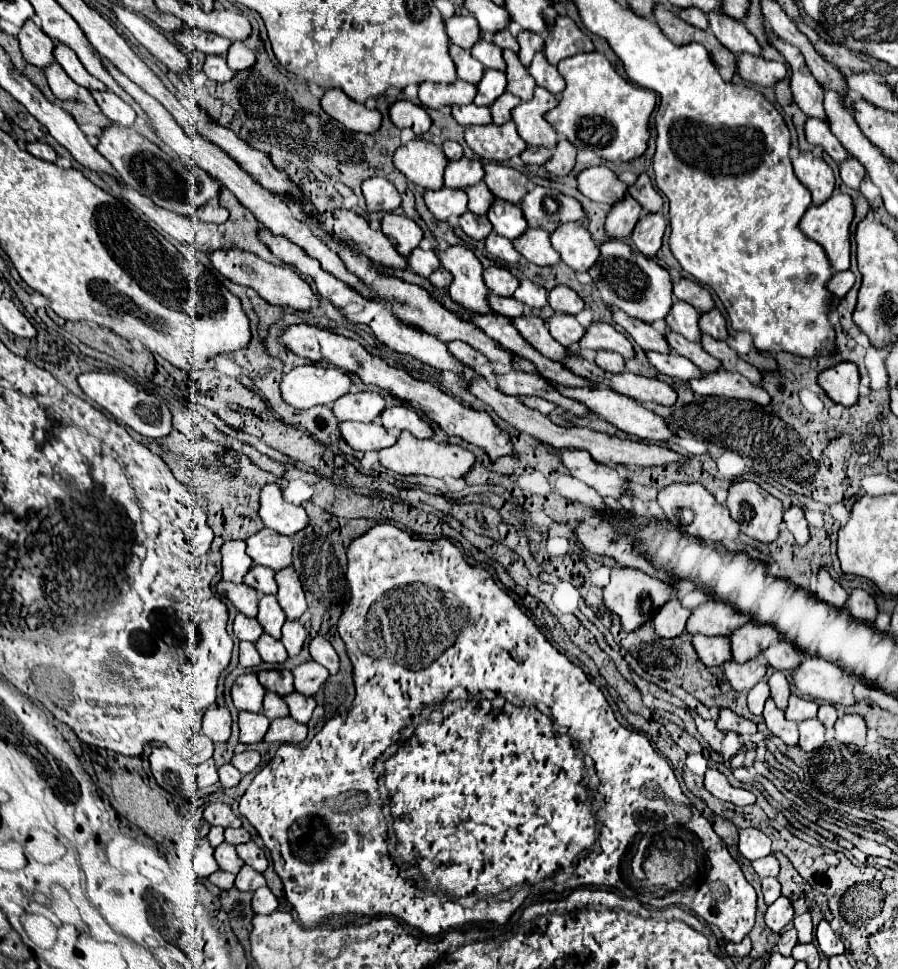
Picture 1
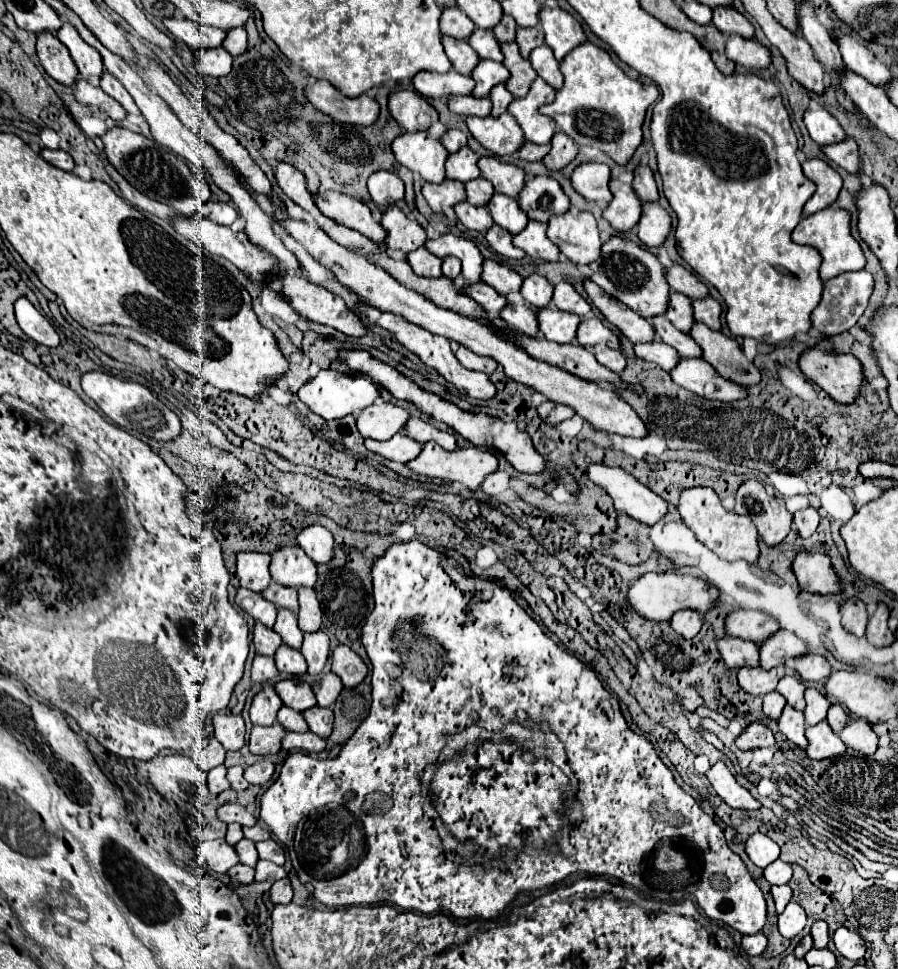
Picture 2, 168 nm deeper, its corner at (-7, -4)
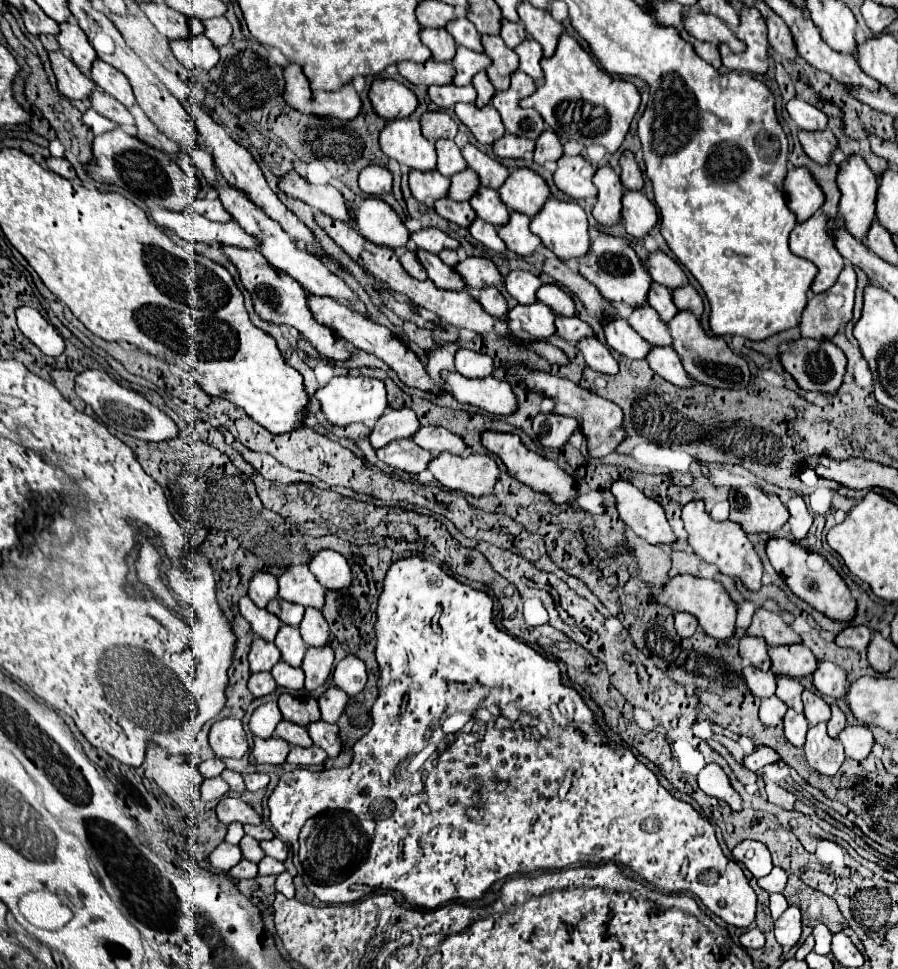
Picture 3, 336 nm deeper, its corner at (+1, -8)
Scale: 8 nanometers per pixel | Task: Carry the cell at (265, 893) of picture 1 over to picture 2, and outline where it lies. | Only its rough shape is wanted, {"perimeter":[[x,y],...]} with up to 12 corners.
{"perimeter":[[290,878],[276,880],[270,898],[274,904],[292,900]]}

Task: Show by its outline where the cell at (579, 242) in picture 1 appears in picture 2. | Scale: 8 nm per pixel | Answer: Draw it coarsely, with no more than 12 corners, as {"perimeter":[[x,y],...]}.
{"perimeter":[[568,210],[548,238],[574,264],[600,258],[596,218]]}

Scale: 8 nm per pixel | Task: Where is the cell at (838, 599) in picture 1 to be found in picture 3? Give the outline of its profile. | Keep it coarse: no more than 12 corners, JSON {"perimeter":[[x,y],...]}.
{"perimeter":[[848,626],[836,636],[838,646],[864,652],[872,630]]}

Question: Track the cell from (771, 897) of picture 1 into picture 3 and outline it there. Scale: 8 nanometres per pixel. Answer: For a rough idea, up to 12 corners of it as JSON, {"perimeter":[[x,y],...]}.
{"perimeter":[[770,894],[770,912],[776,920],[788,908],[782,894]]}

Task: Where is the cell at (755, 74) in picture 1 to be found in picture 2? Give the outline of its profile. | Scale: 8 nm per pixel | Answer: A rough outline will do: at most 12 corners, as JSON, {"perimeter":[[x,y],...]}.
{"perimeter":[[726,36],[726,56],[746,70],[768,68],[766,46]]}

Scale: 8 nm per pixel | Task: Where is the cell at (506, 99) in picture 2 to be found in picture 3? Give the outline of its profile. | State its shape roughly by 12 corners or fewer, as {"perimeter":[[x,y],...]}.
{"perimeter":[[486,72],[472,80],[478,98],[476,106],[484,108],[492,102],[496,90]]}

